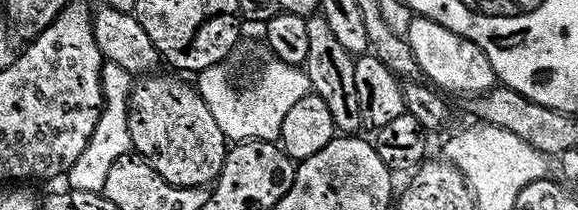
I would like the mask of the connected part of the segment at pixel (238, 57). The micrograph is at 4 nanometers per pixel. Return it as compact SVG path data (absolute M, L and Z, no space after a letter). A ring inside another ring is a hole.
M240 41L232 55L224 62L199 72L196 90L202 100L216 115L216 123L221 132L234 143L239 142L279 142L282 136L284 117L288 117L297 103L305 95L311 94L312 80L301 66L293 67L284 64L267 46L258 43L248 44ZM237 76L256 77L254 83L260 83L258 89L252 91L252 113L232 113L240 111L246 103L246 93L242 95L235 87Z

